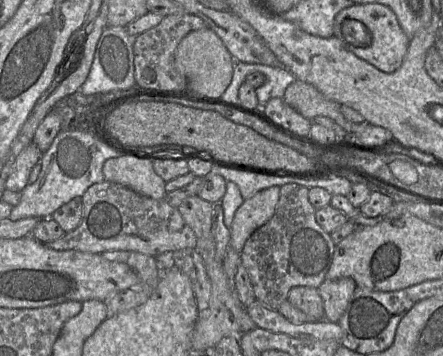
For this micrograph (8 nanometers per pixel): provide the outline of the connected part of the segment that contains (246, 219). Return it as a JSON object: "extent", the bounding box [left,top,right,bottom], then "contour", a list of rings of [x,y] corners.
{"extent":[230,186,280,253],"contour":[[[272,186],[243,201],[236,210],[230,229],[230,247],[240,253],[250,235],[274,215],[280,187]]]}

